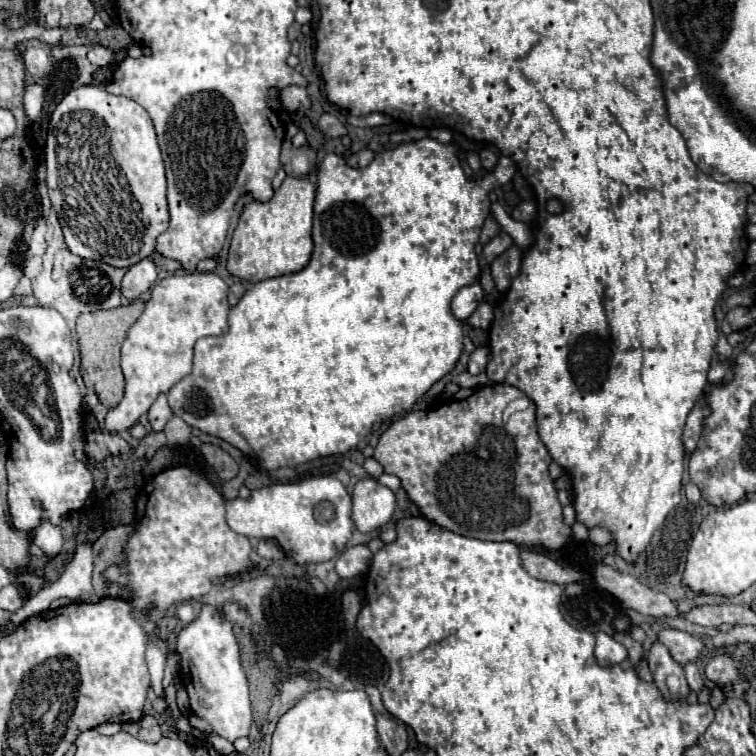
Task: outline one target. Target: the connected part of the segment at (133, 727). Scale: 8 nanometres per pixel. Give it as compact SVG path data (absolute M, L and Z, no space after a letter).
M144 715L142 721L138 721L138 723L124 723L122 729L140 741L146 741L146 743L158 743L158 739L162 737L158 721L148 715Z

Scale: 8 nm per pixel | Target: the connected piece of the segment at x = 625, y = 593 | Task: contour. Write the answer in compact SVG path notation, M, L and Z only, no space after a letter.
M598 563L594 567L594 579L596 579L598 587L612 593L628 609L634 609L642 615L652 615L652 617L678 615L676 607L672 605L672 601L664 593L652 591L650 587L638 583L634 577L624 575L620 571L612 569L610 565Z

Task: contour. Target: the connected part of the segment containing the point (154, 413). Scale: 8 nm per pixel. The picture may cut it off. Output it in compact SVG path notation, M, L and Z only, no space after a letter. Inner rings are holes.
M160 395L148 411L148 421L150 421L152 431L162 431L170 417L172 417L172 411L168 407L168 399L166 399L166 395Z

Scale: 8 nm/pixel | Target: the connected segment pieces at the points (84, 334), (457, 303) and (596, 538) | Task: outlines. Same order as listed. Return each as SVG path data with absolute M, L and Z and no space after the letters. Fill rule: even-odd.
M136 299L128 305L108 309L108 311L94 311L84 313L76 321L76 335L78 335L78 349L80 349L80 373L86 385L92 385L100 403L108 409L116 407L124 395L124 375L120 371L120 343L128 333L128 327L140 317L144 311L144 301Z
M474 283L472 287L462 287L452 299L452 315L458 321L466 321L482 301L484 301L484 291L480 283Z
M592 527L590 529L590 541L594 543L594 545L606 545L606 543L610 543L614 539L614 535L608 531L608 529L604 529L604 527Z

